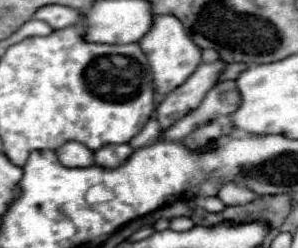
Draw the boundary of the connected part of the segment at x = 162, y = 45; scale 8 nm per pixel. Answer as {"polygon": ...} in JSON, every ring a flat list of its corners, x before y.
{"polygon":[[155,16,149,32,139,40,139,46,143,54,149,60,149,66,153,70,153,82,155,90,161,94,167,94,181,86,201,64,201,50,193,44,193,40,185,34,185,28,179,18,175,16]]}

